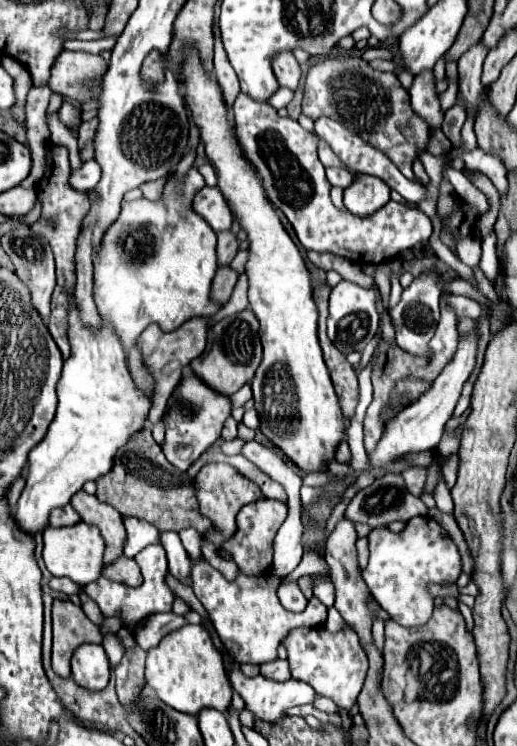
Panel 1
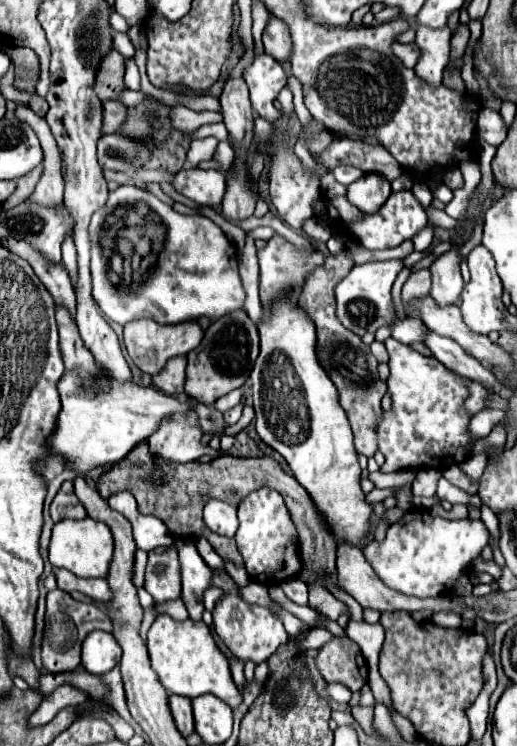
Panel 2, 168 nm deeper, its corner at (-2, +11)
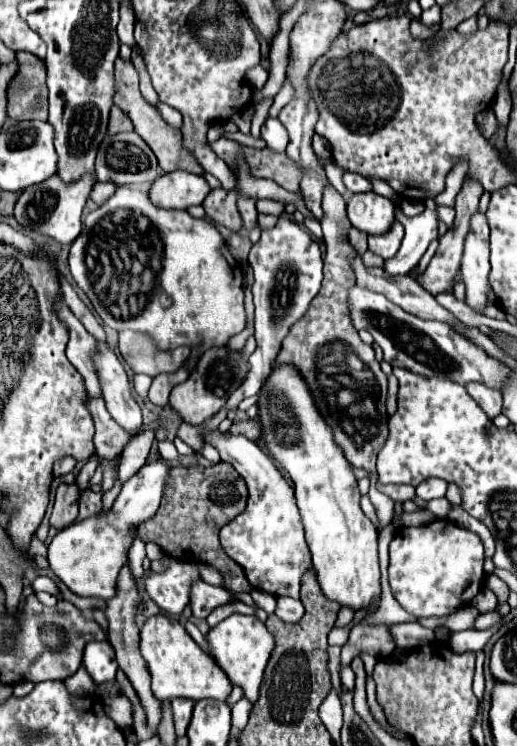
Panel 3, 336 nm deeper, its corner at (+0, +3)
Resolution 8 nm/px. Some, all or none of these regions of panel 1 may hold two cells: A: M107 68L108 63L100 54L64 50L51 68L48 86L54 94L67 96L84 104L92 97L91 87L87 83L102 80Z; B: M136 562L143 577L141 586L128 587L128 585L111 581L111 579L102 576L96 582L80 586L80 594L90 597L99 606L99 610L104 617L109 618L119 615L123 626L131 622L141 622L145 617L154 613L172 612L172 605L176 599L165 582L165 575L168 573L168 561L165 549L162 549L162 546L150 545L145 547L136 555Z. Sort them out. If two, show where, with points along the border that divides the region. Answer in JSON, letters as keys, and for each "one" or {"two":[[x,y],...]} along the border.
{"A":"one","B":"one"}

